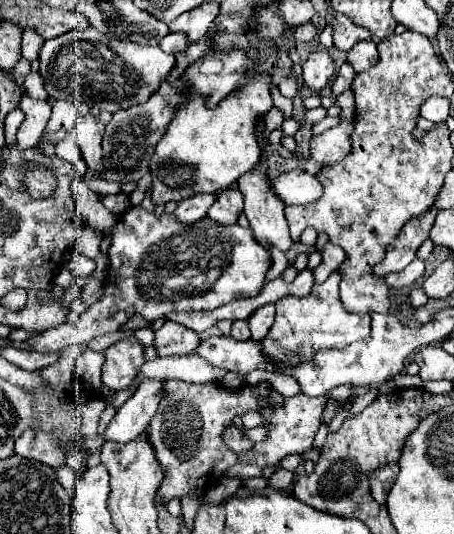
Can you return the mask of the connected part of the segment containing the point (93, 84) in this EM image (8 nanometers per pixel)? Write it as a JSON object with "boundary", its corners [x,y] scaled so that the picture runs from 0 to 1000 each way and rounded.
{"boundary":[[[203,47],[185,58],[145,58],[115,77],[97,77],[84,110],[97,167],[110,182],[163,197],[216,200],[238,212],[322,193],[388,118],[388,110],[374,99],[361,99],[348,84],[308,88],[304,81],[282,81],[282,73],[238,73]]]}

